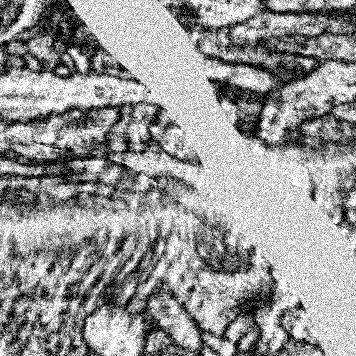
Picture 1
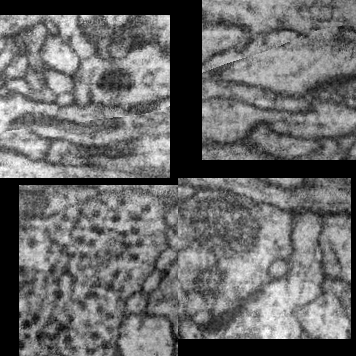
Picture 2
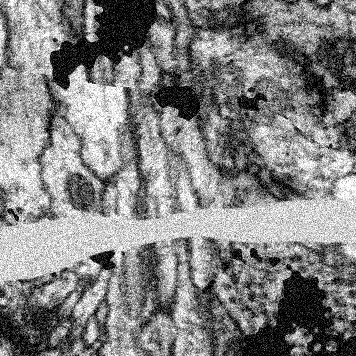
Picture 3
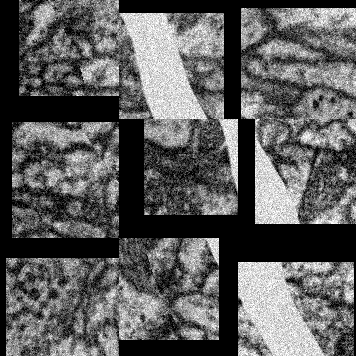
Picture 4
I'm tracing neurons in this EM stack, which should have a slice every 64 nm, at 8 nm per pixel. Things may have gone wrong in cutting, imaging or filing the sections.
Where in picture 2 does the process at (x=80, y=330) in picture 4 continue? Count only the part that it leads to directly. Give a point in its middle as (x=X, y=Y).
(x=136, y=305)

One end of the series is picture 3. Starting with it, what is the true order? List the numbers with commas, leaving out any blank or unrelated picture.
3, 2, 1, 4

